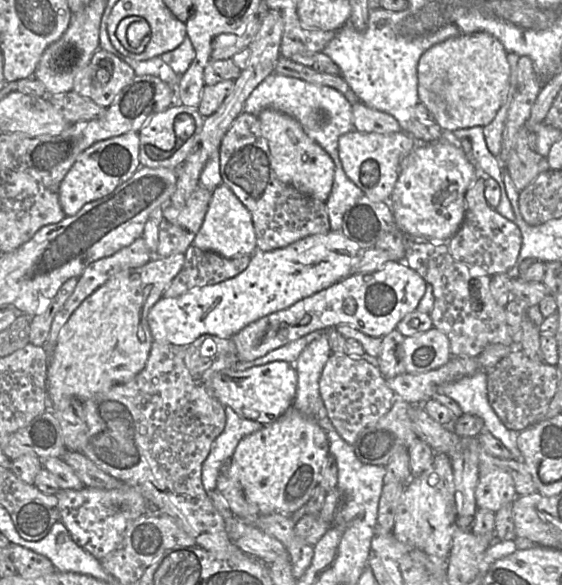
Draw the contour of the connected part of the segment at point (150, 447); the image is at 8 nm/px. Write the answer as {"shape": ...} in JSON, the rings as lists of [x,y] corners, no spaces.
{"shape":[[[202,335],[190,344],[175,345],[171,343],[153,342],[144,368],[130,381],[112,386],[106,391],[92,396],[83,401],[85,421],[87,424],[86,444],[82,453],[88,457],[102,471],[121,482],[138,489],[158,511],[176,519],[181,527],[194,539],[194,546],[200,547],[216,555],[230,555],[241,552],[230,540],[222,516],[214,507],[209,493],[204,489],[201,479],[202,465],[209,452],[213,441],[223,432],[226,423],[224,406],[215,397],[212,389],[214,375],[222,370],[230,369],[237,364],[237,350],[232,339],[222,339],[212,335]]]}

